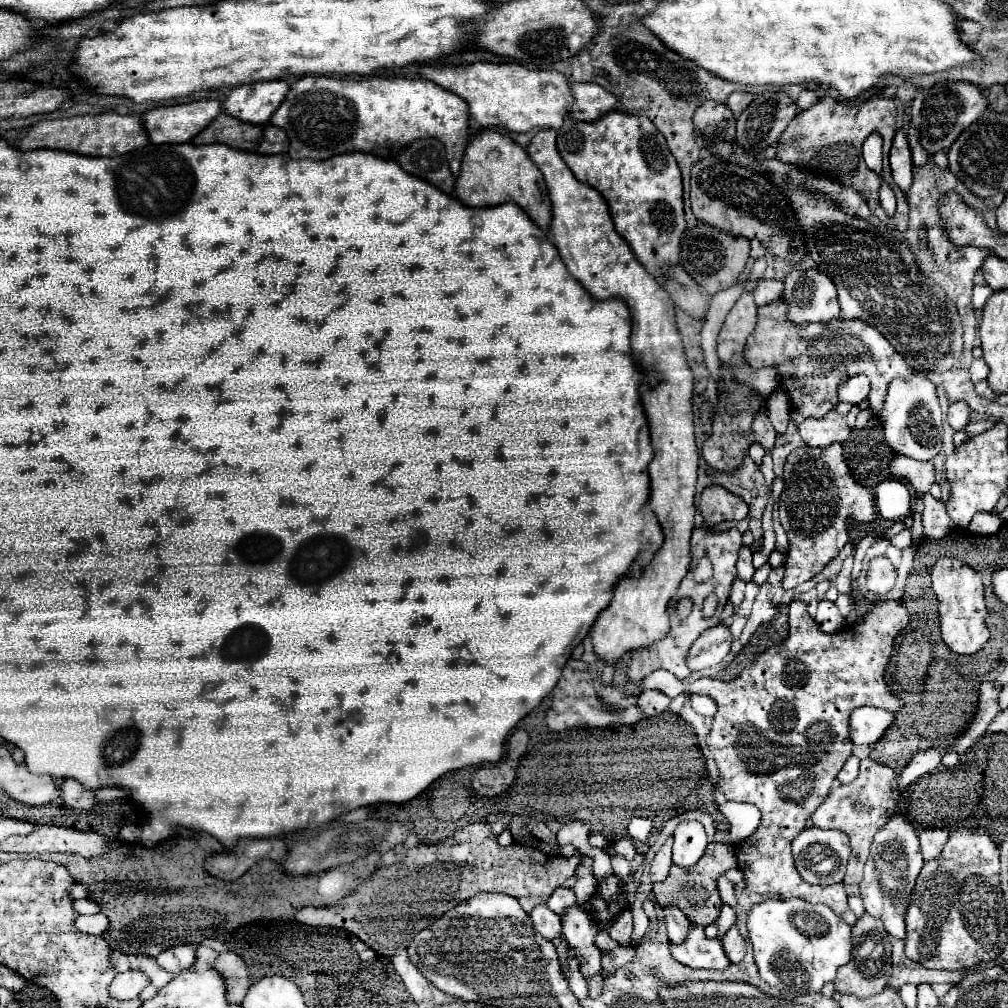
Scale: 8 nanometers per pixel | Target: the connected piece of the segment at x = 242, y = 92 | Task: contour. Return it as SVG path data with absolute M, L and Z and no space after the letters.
M261 81L251 85L233 87L229 97L223 101L223 109L229 115L245 123L265 125L269 123L275 109L283 103L285 95L289 93L287 81Z

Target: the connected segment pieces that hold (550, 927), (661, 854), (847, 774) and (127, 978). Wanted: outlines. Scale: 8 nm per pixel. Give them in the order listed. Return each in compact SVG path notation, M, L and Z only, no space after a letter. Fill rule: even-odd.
M539 903L533 907L529 913L535 929L545 937L545 939L555 939L561 933L561 919L557 913L553 913L547 903Z
M669 837L669 839L663 843L663 847L655 853L653 861L651 861L651 871L649 871L649 875L651 875L651 881L653 881L653 883L663 881L663 879L669 875L669 867L671 867L671 843L673 843L673 839Z
M851 755L851 757L845 761L845 765L841 767L837 779L839 779L839 783L845 785L845 783L851 783L851 781L857 777L857 773L859 773L859 759L857 759L855 755Z
M125 971L125 973L119 973L111 981L111 985L107 989L109 989L109 997L111 999L115 999L115 1001L131 1001L147 985L149 985L149 979L143 973L139 973L139 971Z

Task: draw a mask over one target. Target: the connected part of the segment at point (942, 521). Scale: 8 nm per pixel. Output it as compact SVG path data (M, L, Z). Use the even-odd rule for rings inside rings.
M925 493L925 509L921 513L925 537L929 539L941 539L951 529L951 517L945 511L945 503L933 499L929 493Z

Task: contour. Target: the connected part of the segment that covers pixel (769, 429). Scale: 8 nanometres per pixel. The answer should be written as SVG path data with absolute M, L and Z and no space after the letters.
M767 409L759 411L755 417L753 417L753 437L757 443L761 443L765 447L765 451L771 451L773 449L773 443L775 443L775 429L767 417Z

